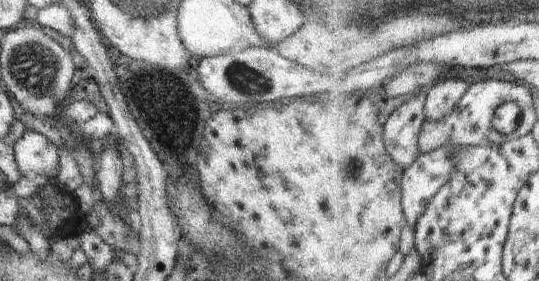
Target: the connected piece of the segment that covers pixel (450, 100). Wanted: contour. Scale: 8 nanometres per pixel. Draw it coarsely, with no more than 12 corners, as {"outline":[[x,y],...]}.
{"outline":[[438,80],[429,91],[428,120],[444,120],[472,85]]}

